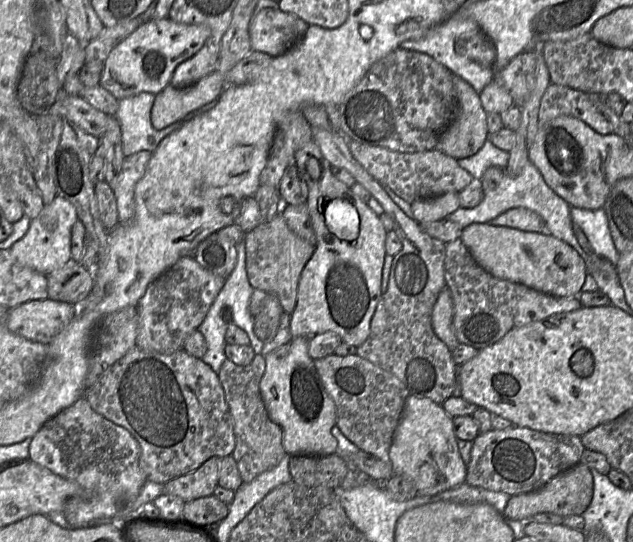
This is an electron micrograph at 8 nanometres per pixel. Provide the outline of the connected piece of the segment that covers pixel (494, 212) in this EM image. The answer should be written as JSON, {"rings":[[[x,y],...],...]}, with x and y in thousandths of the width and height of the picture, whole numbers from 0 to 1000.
{"rings":[[[839,297],[831,301],[825,319],[818,325],[798,319],[790,341],[782,351],[768,356],[755,380],[725,382],[706,402],[735,421],[746,411],[769,411],[804,386],[817,382],[845,389],[859,404],[867,430],[904,456],[916,454],[905,423],[902,380],[864,341],[856,321]]]}

